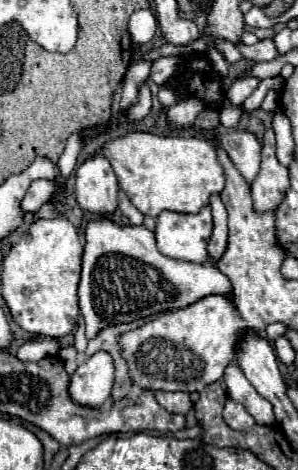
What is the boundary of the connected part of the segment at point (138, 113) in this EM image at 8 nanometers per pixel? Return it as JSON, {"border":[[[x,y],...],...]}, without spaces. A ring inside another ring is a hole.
{"border":[[[143,84],[139,88],[139,102],[129,108],[129,120],[127,120],[127,124],[135,124],[137,120],[145,118],[149,108],[151,108],[151,90],[149,90],[147,84]]]}

